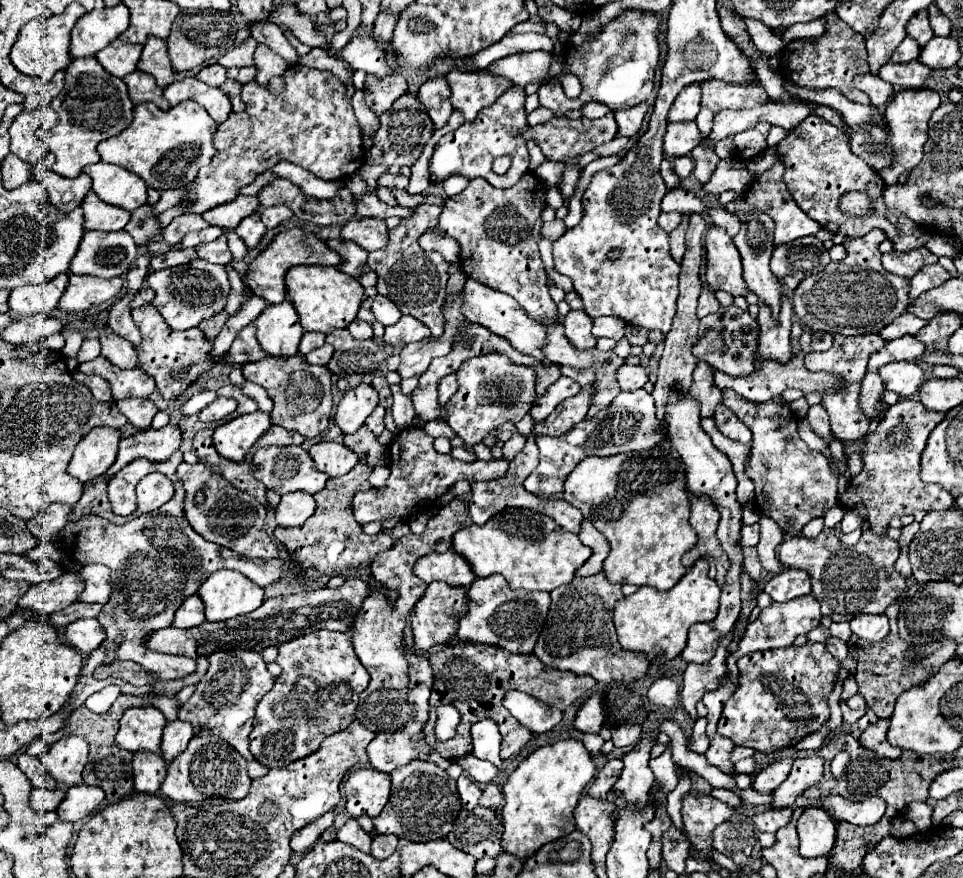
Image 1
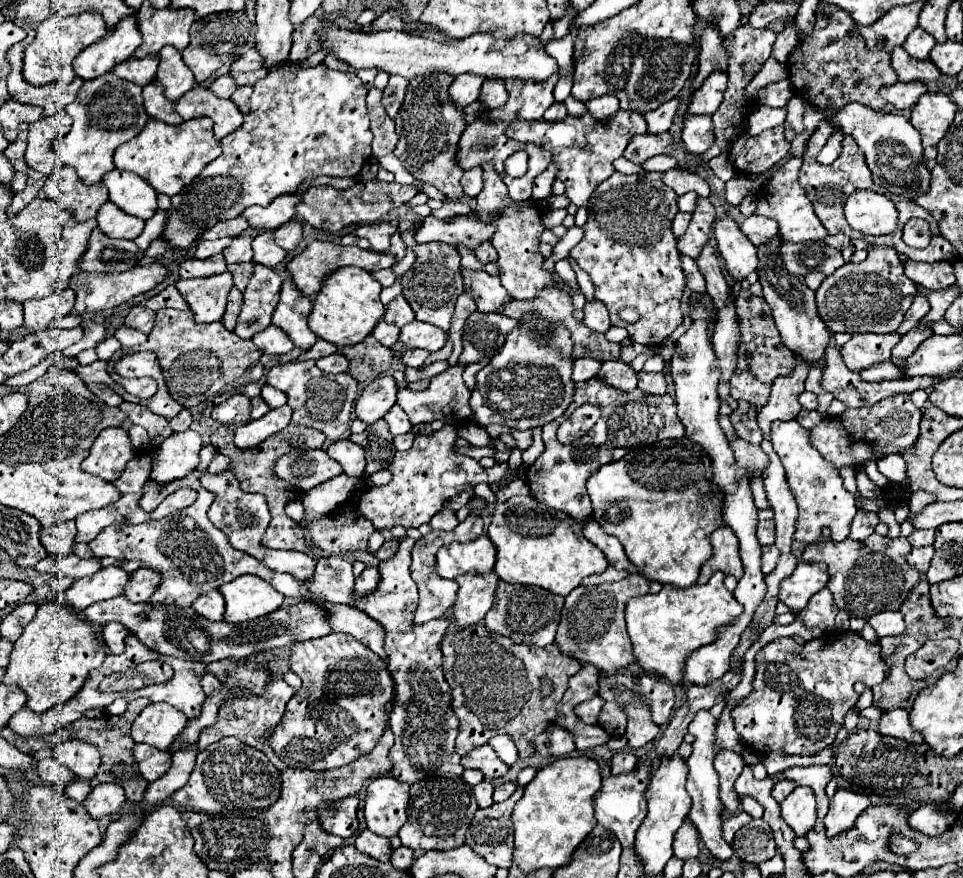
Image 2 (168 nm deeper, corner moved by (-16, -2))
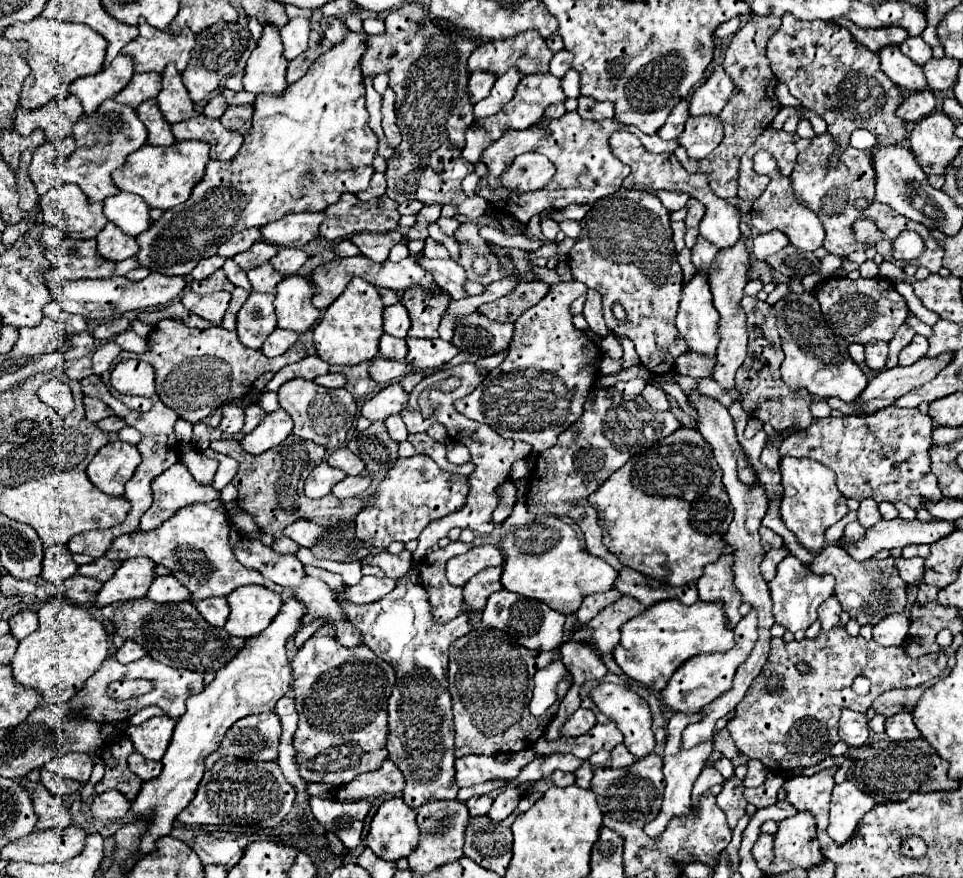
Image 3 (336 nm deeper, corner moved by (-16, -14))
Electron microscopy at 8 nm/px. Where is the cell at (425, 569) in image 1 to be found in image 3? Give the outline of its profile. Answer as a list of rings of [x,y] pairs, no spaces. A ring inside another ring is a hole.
[[[484,544],[484,546],[474,546],[462,556],[454,556],[446,564],[446,576],[448,582],[454,586],[464,586],[474,574],[478,574],[484,568],[490,566],[500,566],[504,562],[504,554],[500,548]]]

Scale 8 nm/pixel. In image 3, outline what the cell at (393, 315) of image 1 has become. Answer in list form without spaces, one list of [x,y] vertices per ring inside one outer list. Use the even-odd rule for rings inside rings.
[[[402,302],[384,308],[384,332],[396,338],[406,338],[410,330],[410,318]]]

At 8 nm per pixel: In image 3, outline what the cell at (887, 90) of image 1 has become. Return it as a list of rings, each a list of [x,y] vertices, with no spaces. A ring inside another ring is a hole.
[[[920,90],[920,92],[914,92],[910,94],[908,98],[904,98],[904,102],[900,104],[900,108],[896,110],[896,114],[912,124],[912,122],[918,122],[922,120],[926,114],[932,114],[934,112],[934,106],[936,106],[936,98],[932,94],[932,90]]]

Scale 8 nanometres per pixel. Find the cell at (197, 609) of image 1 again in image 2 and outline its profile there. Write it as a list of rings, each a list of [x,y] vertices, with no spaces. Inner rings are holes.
[[[212,590],[212,592],[196,598],[192,608],[196,610],[196,614],[200,614],[200,616],[212,620],[212,622],[220,622],[224,618],[222,616],[224,614],[224,598],[218,590]]]

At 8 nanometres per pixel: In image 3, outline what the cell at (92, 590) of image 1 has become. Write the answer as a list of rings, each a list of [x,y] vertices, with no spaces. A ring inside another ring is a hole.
[[[158,576],[152,586],[150,592],[146,594],[146,598],[156,600],[156,602],[182,602],[186,598],[190,598],[192,594],[188,594],[188,588],[182,586],[176,578],[172,576]]]

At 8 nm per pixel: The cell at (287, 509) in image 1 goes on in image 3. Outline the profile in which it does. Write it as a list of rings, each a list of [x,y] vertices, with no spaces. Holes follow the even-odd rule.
[[[358,474],[358,476],[346,476],[342,482],[338,482],[332,488],[332,494],[338,498],[352,498],[352,496],[360,496],[362,492],[366,492],[372,484],[372,476],[370,474]]]

